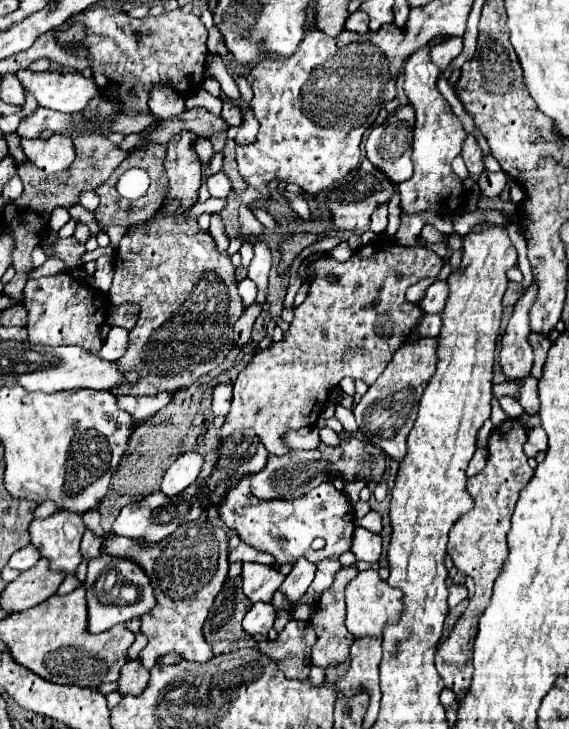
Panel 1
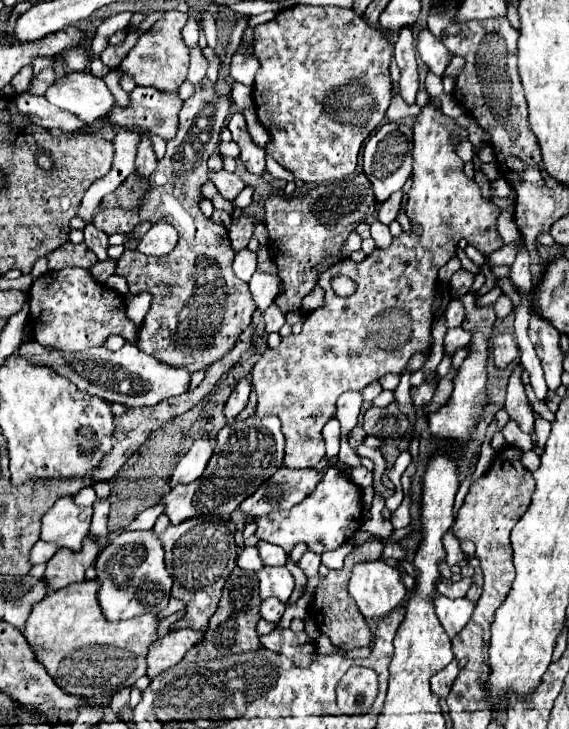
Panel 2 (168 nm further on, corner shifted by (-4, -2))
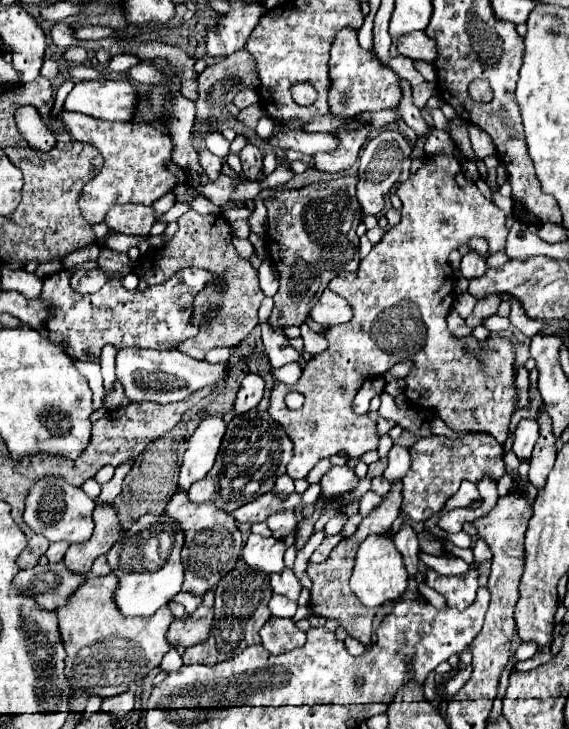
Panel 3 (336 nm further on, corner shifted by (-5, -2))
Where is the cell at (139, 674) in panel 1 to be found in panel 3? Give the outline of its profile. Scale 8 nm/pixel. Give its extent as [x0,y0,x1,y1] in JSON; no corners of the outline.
[166,592,214,648]

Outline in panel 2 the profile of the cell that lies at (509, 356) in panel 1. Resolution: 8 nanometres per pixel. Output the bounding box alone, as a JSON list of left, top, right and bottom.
[505,364,533,434]

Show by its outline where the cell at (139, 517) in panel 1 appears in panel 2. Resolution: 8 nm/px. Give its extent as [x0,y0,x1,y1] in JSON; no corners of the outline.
[161,416,285,524]

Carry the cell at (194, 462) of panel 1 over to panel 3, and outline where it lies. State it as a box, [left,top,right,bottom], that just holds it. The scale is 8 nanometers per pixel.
[178,416,224,492]

